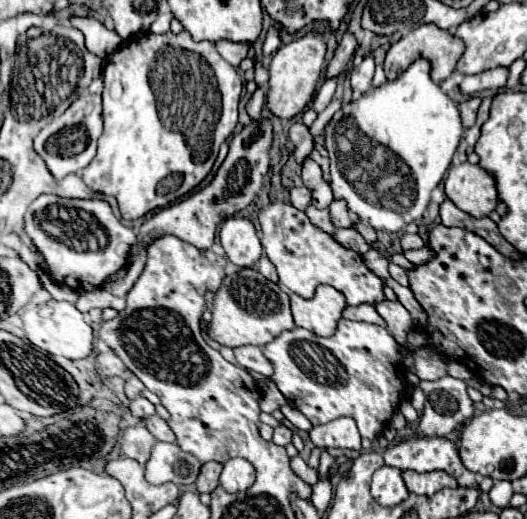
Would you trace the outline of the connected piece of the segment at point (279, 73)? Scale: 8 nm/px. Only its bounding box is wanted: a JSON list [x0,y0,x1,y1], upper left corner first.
[267,30,327,118]

